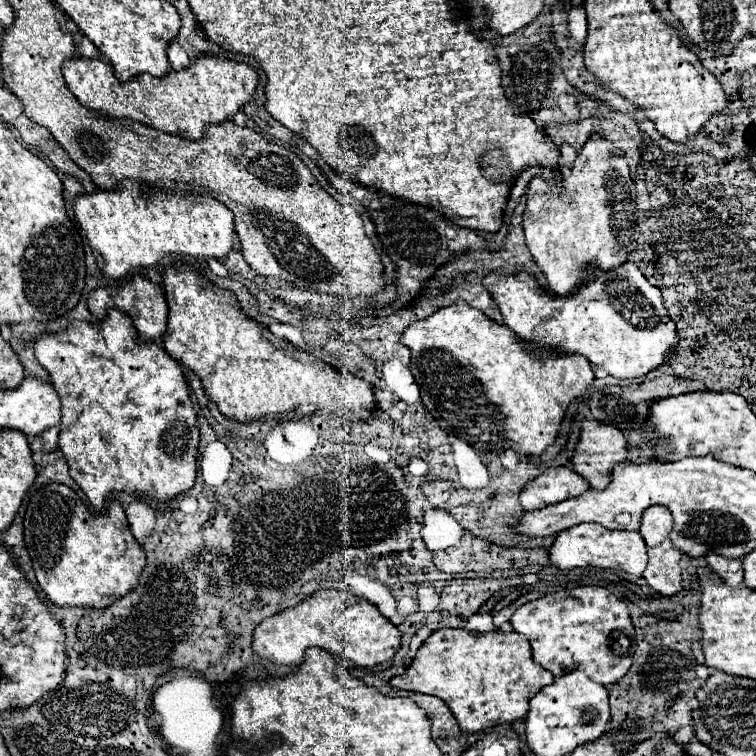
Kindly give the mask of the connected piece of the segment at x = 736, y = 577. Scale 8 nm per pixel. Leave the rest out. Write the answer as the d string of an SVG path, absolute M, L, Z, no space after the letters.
M708 552L706 556L708 566L728 584L728 586L740 586L742 584L742 560L724 560L724 556L716 556L716 552Z

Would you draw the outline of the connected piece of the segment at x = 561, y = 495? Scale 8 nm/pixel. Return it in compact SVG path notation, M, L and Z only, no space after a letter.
M548 468L534 480L524 484L524 488L520 490L520 504L522 510L538 510L548 504L576 498L588 488L588 482L572 468Z

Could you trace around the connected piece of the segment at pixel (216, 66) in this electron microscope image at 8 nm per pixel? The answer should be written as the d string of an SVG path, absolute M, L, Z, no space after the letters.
M74 56L70 60L66 60L62 64L62 74L64 80L68 84L68 88L72 90L72 94L86 106L92 110L100 110L106 112L108 116L126 116L132 118L136 122L148 124L152 128L164 130L168 134L178 134L190 140L198 140L204 136L204 128L208 124L218 124L218 122L226 122L232 120L232 116L252 98L256 84L258 84L258 74L252 66L244 64L244 62L236 62L236 60L226 60L220 56L196 56L196 60L182 70L174 70L170 68L168 76L148 76L148 74L140 74L134 76L128 82L120 82L114 76L112 64L100 60L100 58L84 58L84 56Z

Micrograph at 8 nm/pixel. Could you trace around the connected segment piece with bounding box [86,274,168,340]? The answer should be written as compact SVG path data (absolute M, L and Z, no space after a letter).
M134 274L124 286L118 286L118 288L96 288L94 292L88 294L86 302L88 302L88 310L92 312L92 316L96 320L104 318L108 308L122 308L124 312L128 312L132 316L134 326L144 340L160 340L166 330L168 306L166 306L164 290L140 274Z

